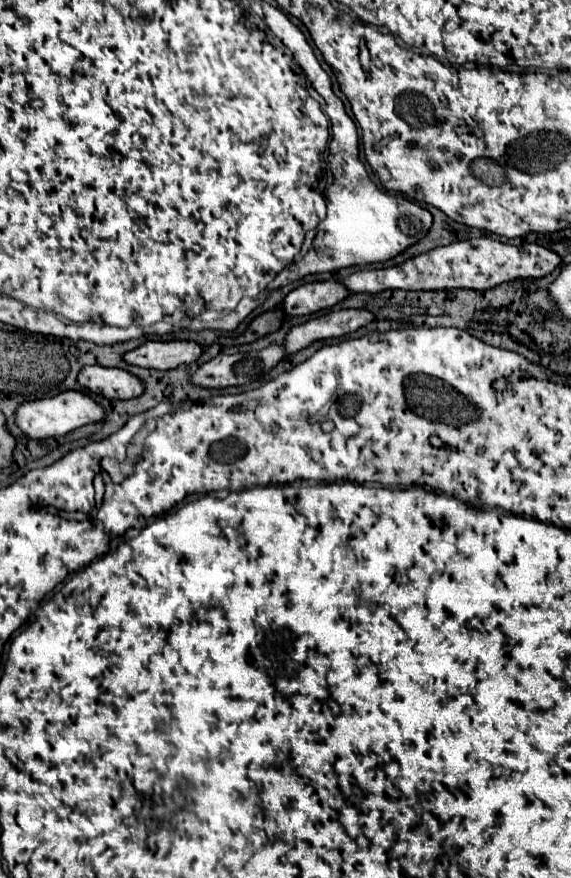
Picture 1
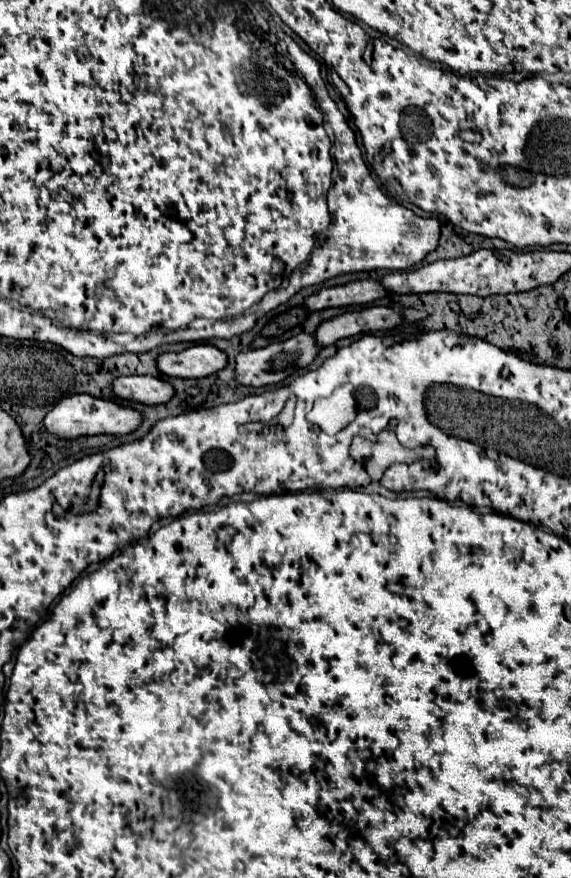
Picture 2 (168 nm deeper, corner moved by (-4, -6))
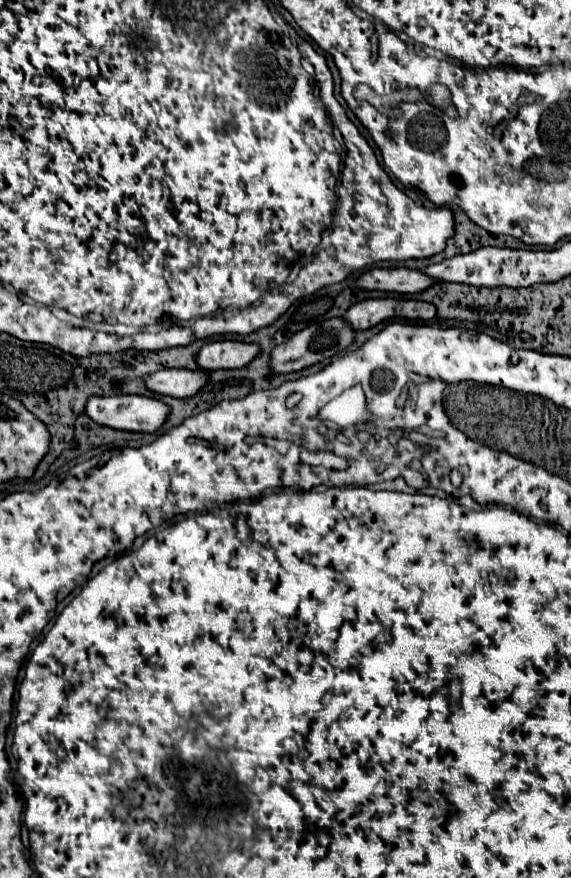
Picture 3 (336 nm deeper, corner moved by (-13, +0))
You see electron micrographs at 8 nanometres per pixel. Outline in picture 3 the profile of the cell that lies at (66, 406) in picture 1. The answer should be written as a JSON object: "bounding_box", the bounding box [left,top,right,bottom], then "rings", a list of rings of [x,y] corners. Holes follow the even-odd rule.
{"bounding_box":[86,395,170,433],"rings":[[[142,395],[90,397],[86,415],[106,427],[138,433],[154,433],[164,425],[170,411],[168,405]]]}

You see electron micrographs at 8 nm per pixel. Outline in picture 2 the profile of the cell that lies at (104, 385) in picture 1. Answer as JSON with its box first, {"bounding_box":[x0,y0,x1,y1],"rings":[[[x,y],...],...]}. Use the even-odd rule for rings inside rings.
{"bounding_box":[113,375,173,405],"rings":[[[129,375],[129,377],[119,377],[113,381],[113,393],[119,399],[137,401],[145,405],[157,405],[171,399],[173,387],[155,377]]]}

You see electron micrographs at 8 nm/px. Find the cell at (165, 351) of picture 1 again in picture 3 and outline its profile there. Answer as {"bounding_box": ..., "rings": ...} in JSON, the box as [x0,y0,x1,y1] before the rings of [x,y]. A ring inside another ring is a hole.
{"bounding_box":[198,341,260,371],"rings":[[[214,341],[202,347],[198,353],[198,365],[206,371],[216,369],[236,369],[246,367],[252,359],[260,355],[260,347],[256,343],[240,343],[240,341]]]}

